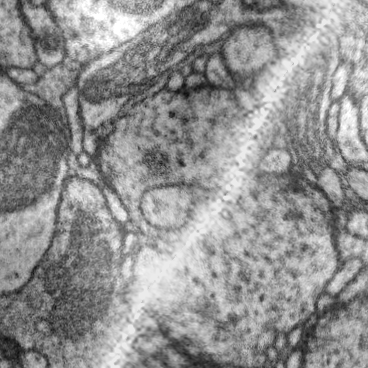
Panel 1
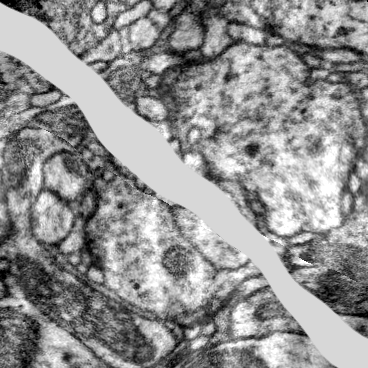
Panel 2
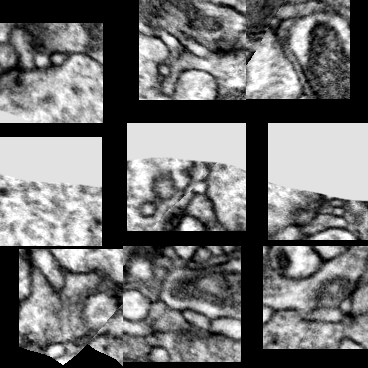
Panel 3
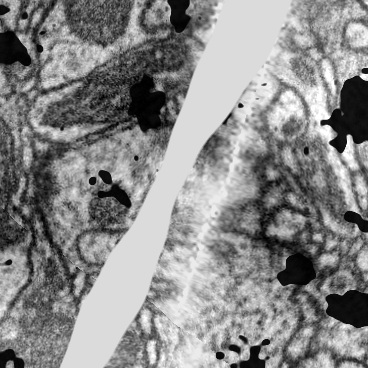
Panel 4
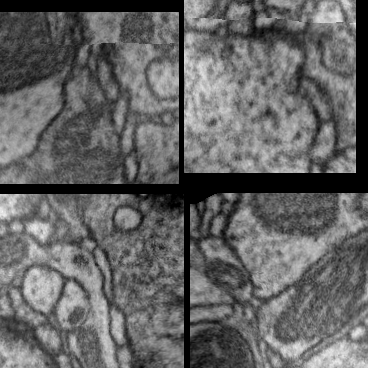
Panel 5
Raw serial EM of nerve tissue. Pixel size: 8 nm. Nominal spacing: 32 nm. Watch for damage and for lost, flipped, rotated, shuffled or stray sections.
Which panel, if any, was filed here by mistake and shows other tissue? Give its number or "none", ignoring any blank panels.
none

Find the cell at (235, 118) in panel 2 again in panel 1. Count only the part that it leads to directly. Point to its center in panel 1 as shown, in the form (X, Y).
(238, 274)

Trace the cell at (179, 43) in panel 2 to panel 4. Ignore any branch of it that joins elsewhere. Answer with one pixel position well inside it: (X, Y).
(339, 284)

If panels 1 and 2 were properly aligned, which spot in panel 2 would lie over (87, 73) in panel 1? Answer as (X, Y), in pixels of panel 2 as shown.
(126, 364)

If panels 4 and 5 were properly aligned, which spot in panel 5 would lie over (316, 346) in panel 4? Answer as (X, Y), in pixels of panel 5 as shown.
(342, 145)

